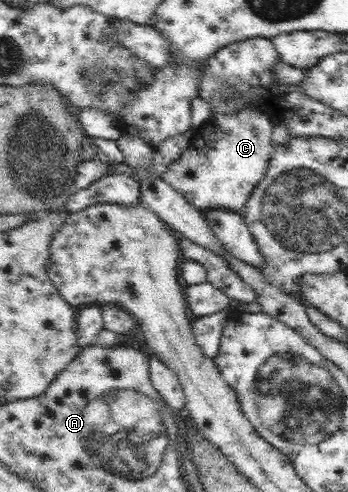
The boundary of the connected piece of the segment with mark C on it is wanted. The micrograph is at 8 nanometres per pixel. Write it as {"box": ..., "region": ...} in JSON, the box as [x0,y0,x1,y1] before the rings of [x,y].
{"box":[161,108,273,212],"region":[[[244,108],[239,116],[225,116],[214,122],[216,141],[207,143],[202,150],[191,147],[182,151],[180,158],[167,167],[161,175],[162,180],[172,186],[190,205],[200,211],[224,209],[239,212],[250,200],[254,189],[264,180],[271,154],[273,153],[273,123],[270,115],[265,115],[256,108]]]}

